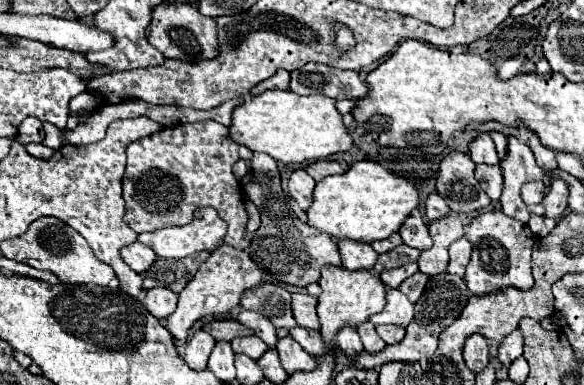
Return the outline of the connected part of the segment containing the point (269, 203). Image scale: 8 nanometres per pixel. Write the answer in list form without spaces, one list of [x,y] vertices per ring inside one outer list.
[[[253,152],[249,160],[251,168],[251,182],[245,186],[245,194],[261,212],[261,226],[255,232],[251,246],[247,248],[253,262],[263,268],[273,280],[293,284],[293,286],[307,286],[319,280],[319,270],[325,264],[341,266],[337,244],[329,234],[319,232],[317,228],[301,222],[295,212],[289,210],[289,200],[281,188],[281,176],[277,170],[277,162],[267,156]]]

